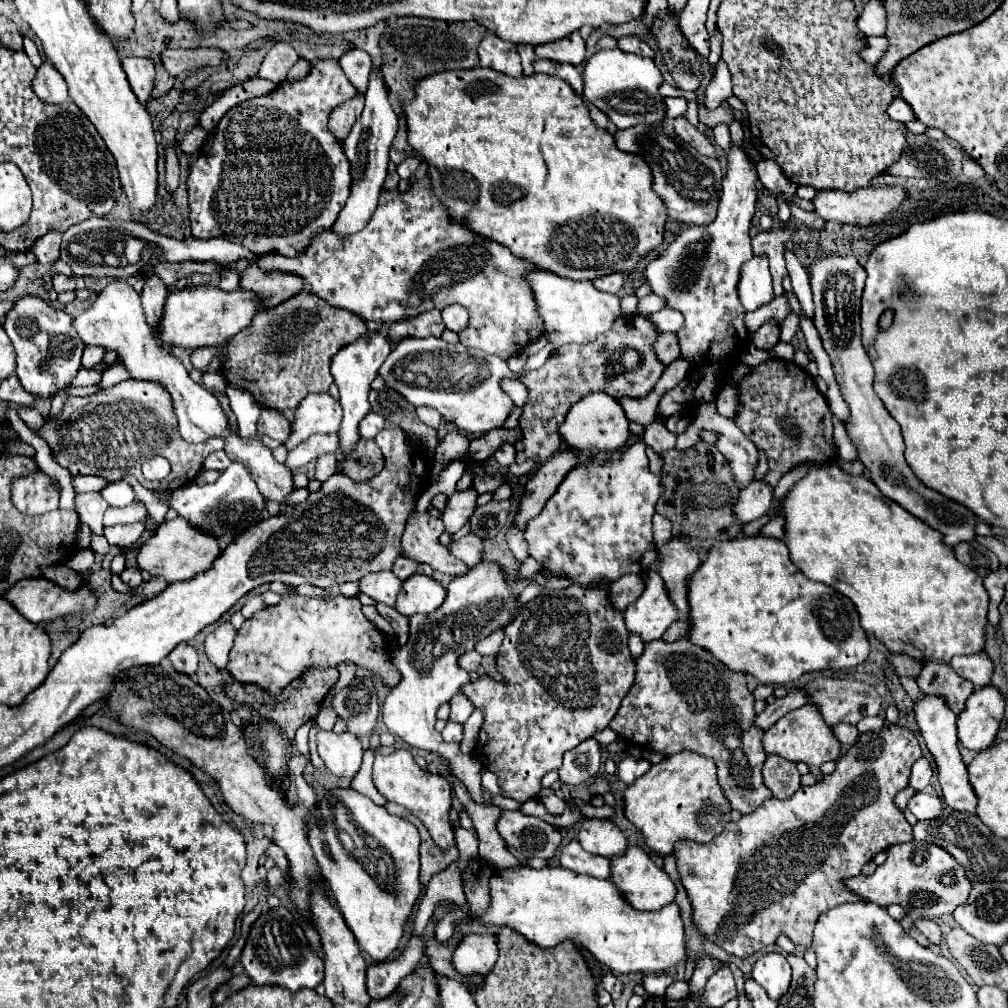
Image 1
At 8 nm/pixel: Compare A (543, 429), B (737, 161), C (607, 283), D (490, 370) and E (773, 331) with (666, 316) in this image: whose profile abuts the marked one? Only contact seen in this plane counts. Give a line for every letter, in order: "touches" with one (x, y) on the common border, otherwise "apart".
A: touches (653, 324)
B: touches (681, 314)
C: apart
D: apart
E: apart

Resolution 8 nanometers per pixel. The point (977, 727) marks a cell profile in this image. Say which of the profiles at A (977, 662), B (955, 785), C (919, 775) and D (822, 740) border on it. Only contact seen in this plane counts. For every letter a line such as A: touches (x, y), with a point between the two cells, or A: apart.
A: touches (982, 687)
B: touches (956, 729)
C: apart
D: apart

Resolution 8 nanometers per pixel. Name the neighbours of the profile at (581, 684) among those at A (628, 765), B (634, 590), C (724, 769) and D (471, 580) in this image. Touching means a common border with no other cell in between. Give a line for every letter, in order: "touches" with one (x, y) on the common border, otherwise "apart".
A: apart
B: touches (611, 601)
C: touches (626, 694)
D: touches (512, 620)

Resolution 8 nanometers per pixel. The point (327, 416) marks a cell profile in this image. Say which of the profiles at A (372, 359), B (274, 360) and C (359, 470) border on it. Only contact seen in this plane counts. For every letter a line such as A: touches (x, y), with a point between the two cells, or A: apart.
A: touches (341, 415)
B: touches (310, 393)
C: apart

